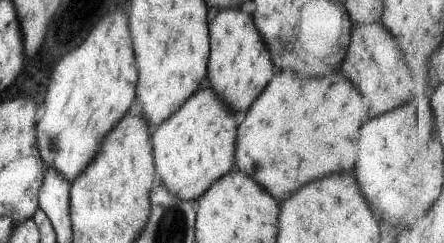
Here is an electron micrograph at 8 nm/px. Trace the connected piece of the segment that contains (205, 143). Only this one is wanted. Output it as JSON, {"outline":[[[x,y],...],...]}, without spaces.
{"outline":[[[206,78],[200,90],[196,90],[151,136],[156,167],[154,186],[164,186],[186,202],[200,200],[214,182],[236,168],[237,130],[236,113],[214,94]]]}

